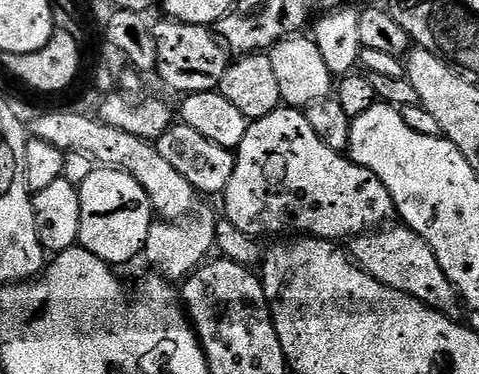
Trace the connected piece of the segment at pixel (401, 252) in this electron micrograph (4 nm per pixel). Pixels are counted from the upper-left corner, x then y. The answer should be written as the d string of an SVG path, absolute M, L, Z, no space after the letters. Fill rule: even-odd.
M381 227L371 233L361 233L360 236L351 238L350 245L352 245L352 249L350 248L350 256L352 260L360 268L366 270L378 283L382 283L394 291L402 291L406 295L426 303L431 309L437 309L439 313L446 314L447 317L459 318L461 316L459 314L460 309L462 313L460 292L454 287L454 283L446 277L446 271L442 271L442 263L438 263L430 243L426 243L426 239L422 239L422 235L418 235L407 227L399 227L400 229L388 228L392 227Z

